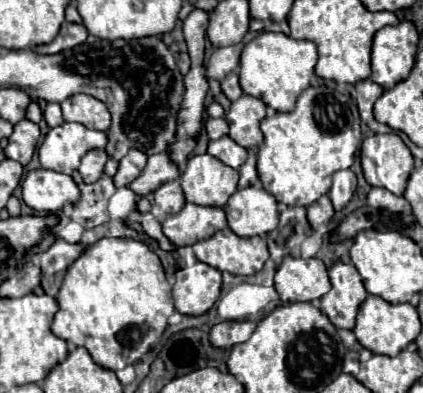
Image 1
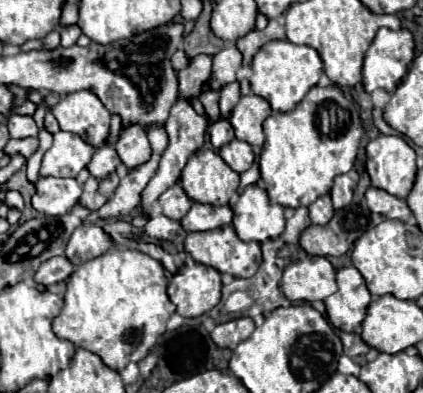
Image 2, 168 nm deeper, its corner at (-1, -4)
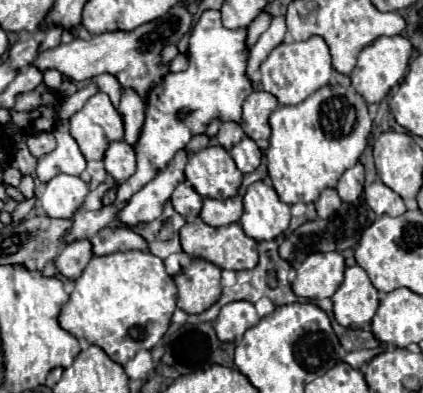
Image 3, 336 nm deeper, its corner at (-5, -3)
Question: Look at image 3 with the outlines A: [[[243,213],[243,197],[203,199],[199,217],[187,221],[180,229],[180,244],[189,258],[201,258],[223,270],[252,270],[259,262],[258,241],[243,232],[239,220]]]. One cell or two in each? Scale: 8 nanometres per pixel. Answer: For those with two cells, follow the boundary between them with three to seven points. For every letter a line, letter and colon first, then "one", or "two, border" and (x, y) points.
A: two, border (198, 217), (214, 227), (228, 223), (238, 223)

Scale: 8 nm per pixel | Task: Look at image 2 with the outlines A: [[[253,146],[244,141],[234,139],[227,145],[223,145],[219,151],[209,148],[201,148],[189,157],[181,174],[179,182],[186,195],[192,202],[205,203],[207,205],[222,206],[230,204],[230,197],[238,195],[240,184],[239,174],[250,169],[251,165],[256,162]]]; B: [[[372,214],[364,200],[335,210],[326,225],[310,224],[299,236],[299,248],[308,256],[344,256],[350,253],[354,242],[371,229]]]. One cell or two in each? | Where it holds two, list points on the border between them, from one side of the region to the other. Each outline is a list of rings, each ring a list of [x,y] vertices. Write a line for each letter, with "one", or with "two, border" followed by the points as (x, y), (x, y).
A: two, border (218, 151), (219, 156), (238, 174)
B: one

